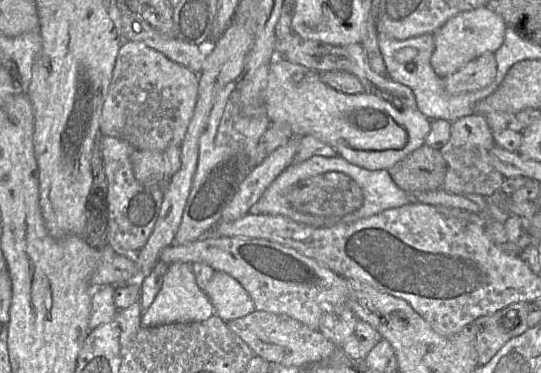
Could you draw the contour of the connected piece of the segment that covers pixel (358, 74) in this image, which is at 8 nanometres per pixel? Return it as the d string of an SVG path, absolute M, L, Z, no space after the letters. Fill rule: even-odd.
M360 43L348 44L345 48L352 59L349 74L360 81L365 91L388 101L397 108L417 108L415 96L409 87L371 69Z

